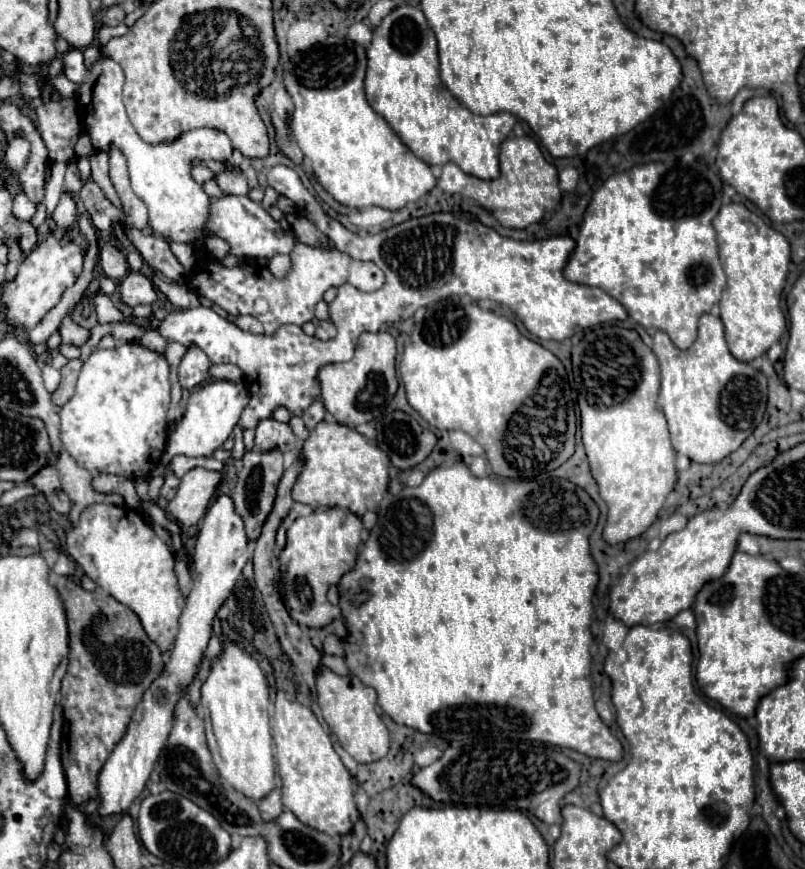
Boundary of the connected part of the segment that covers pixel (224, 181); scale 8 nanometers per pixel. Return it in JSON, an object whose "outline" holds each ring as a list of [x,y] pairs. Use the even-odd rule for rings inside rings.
{"outline":[[[227,163],[227,169],[215,177],[215,181],[221,187],[221,191],[227,195],[247,195],[249,193],[245,175],[237,167],[231,167],[229,163]]]}

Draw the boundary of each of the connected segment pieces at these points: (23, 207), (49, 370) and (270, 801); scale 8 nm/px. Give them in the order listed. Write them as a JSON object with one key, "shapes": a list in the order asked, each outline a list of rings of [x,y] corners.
{"shapes":[[[[17,195],[13,201],[13,215],[15,219],[23,219],[29,221],[35,215],[35,203],[31,203],[31,199],[27,199],[27,195]]],[[[45,365],[43,367],[43,379],[45,379],[45,387],[49,393],[53,393],[57,387],[59,387],[59,379],[61,379],[61,373],[51,367],[51,365]]],[[[275,789],[271,795],[259,801],[259,811],[263,819],[277,819],[283,813],[283,803],[281,803],[281,789]]]]}

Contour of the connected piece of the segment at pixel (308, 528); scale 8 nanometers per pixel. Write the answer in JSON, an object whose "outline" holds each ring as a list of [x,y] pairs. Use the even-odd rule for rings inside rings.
{"outline":[[[337,507],[315,509],[309,517],[299,517],[287,529],[287,545],[279,555],[279,561],[283,565],[281,591],[289,615],[299,625],[321,629],[335,619],[343,621],[341,607],[327,601],[327,591],[331,585],[337,585],[347,571],[355,569],[361,543],[359,529],[363,531],[363,523],[359,521],[359,517]]]}

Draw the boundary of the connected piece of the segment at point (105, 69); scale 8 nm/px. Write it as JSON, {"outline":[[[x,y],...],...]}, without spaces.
{"outline":[[[71,49],[65,55],[63,55],[63,63],[65,63],[63,75],[67,75],[67,79],[79,87],[79,93],[77,93],[79,119],[83,127],[87,127],[91,145],[93,149],[99,149],[105,153],[109,153],[111,147],[121,149],[121,153],[127,159],[131,187],[135,195],[139,195],[139,199],[143,199],[143,203],[149,209],[151,229],[167,241],[195,243],[197,239],[201,239],[205,235],[205,223],[209,219],[211,199],[207,197],[203,187],[191,177],[193,161],[195,159],[229,161],[233,153],[229,137],[217,129],[203,127],[203,129],[183,133],[173,143],[149,145],[135,133],[125,113],[125,107],[121,101],[121,87],[125,83],[125,75],[119,63],[115,63],[109,57],[99,57],[91,67],[85,67],[81,49]]]}

